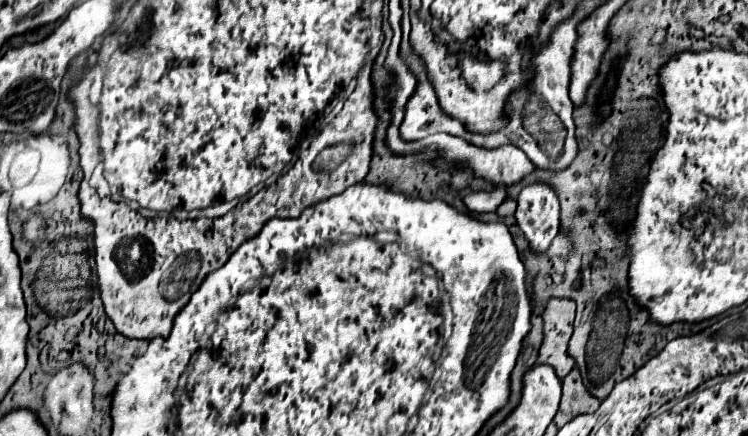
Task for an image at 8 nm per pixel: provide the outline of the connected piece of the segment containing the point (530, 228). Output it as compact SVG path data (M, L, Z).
M530 185L518 195L516 223L534 253L546 253L558 235L558 197L548 185Z

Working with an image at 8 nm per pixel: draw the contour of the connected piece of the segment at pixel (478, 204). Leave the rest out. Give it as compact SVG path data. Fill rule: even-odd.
M496 189L496 191L482 191L482 193L470 193L464 197L464 203L470 211L474 213L490 213L496 211L496 207L506 199L506 191L504 189Z

